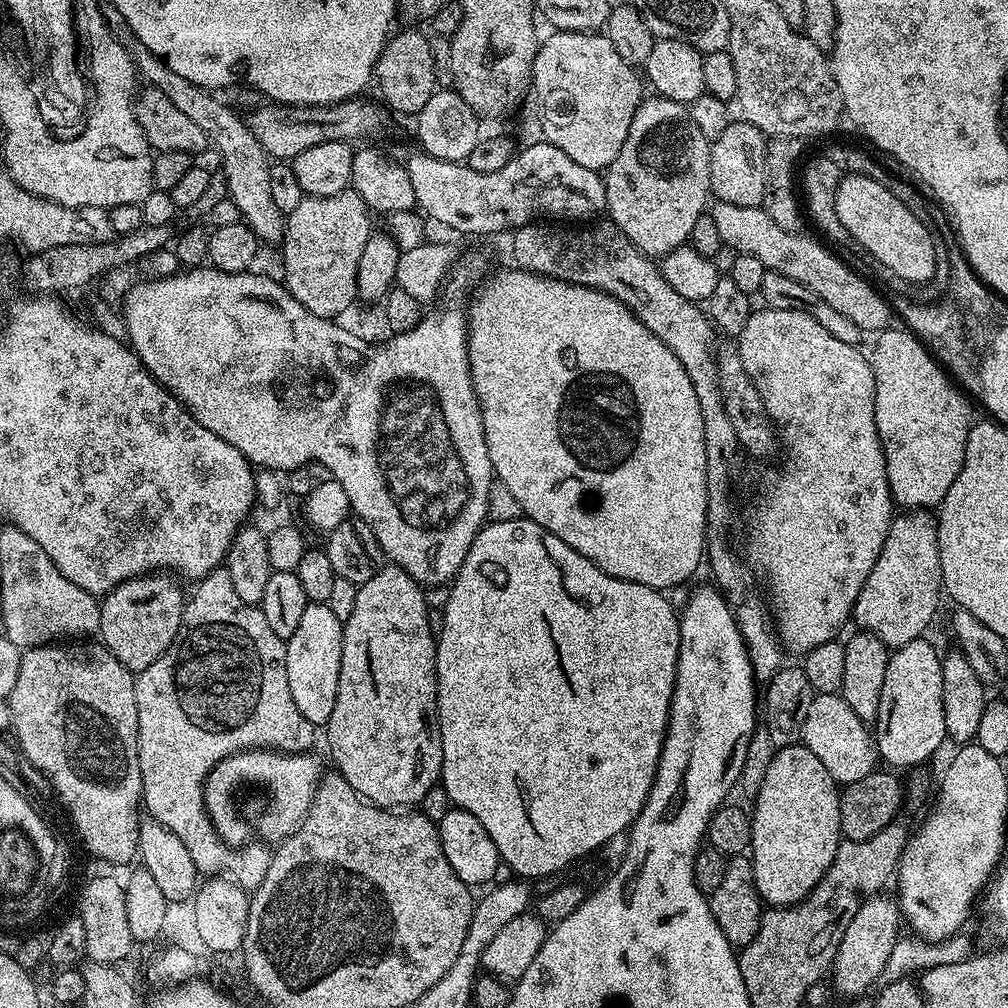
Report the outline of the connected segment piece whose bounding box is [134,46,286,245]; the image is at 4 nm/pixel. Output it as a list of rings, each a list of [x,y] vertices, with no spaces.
[[[140,46],[137,49],[134,59],[143,79],[145,76],[147,83],[174,102],[182,114],[195,118],[207,132],[209,141],[220,147],[220,156],[224,159],[222,171],[228,179],[228,195],[238,206],[243,223],[255,234],[257,241],[279,245],[284,238],[286,214],[274,206],[274,197],[270,194],[270,157],[256,135],[248,129],[245,117],[240,117],[241,113],[231,103],[223,104],[215,91],[199,88],[194,82],[182,78],[182,74],[170,70],[159,56],[147,48]]]

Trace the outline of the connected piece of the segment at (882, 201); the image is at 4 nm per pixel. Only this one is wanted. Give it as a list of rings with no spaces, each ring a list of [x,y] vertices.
[[[848,174],[841,179],[836,191],[836,209],[849,237],[856,240],[881,264],[900,280],[924,284],[936,276],[936,244],[932,241],[929,225],[923,224],[906,205],[886,186],[859,174]]]

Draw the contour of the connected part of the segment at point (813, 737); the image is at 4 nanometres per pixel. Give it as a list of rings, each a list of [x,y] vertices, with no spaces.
[[[822,692],[813,695],[810,702],[802,744],[803,747],[810,750],[810,754],[814,754],[814,758],[818,758],[818,762],[822,762],[822,766],[826,766],[826,770],[834,777],[837,785],[853,784],[858,782],[858,778],[866,778],[878,768],[876,742],[873,733],[871,731],[868,733],[868,728],[869,725],[866,721],[858,718],[858,714],[854,714],[854,710],[850,710],[850,706],[846,706],[843,696],[834,692]]]

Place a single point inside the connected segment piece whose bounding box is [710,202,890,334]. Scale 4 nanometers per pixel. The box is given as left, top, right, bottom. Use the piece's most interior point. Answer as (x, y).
(751, 231)

